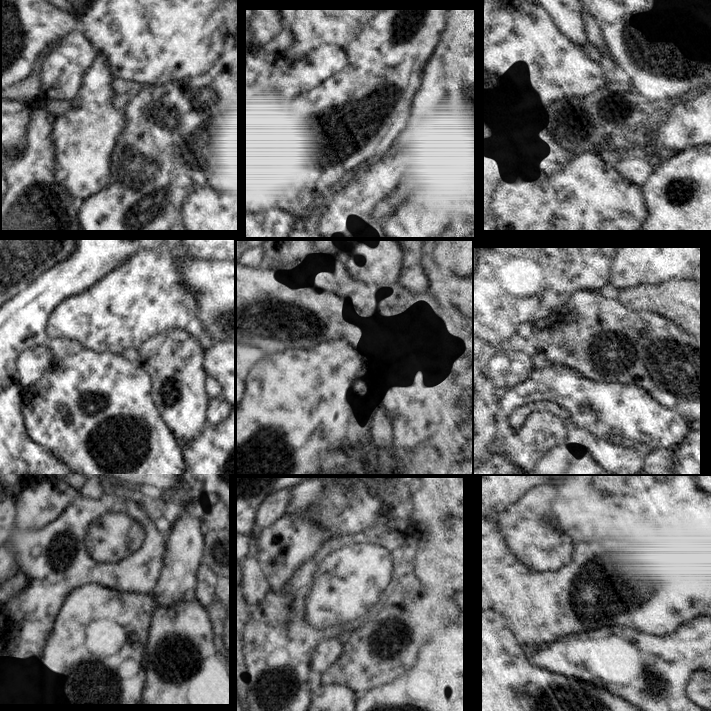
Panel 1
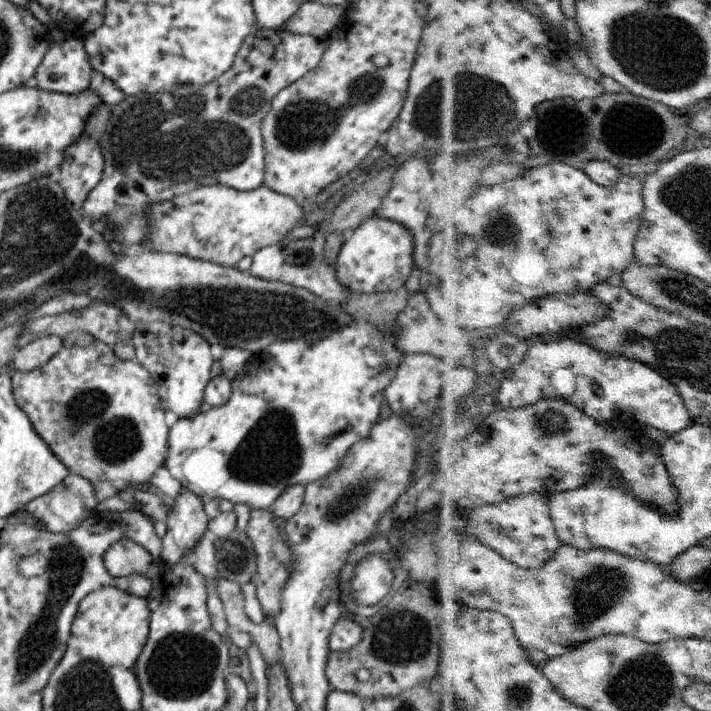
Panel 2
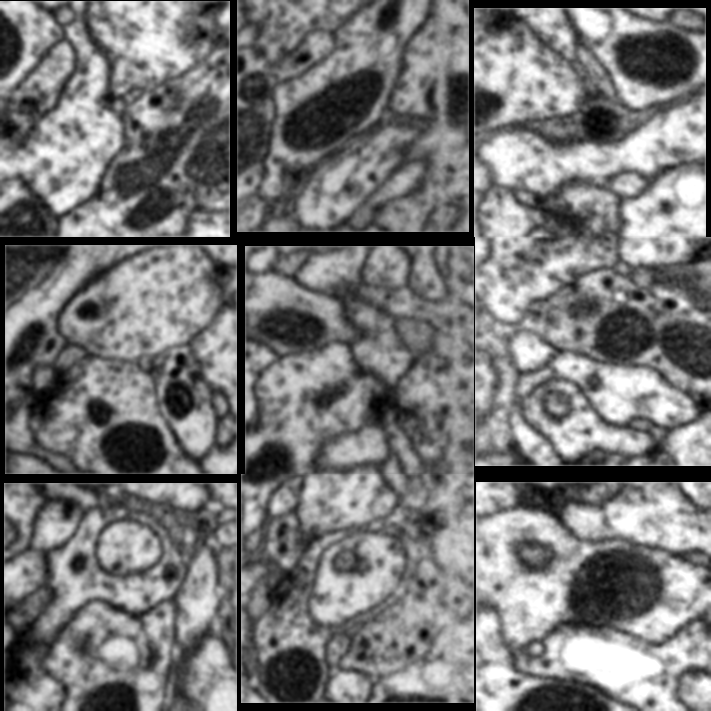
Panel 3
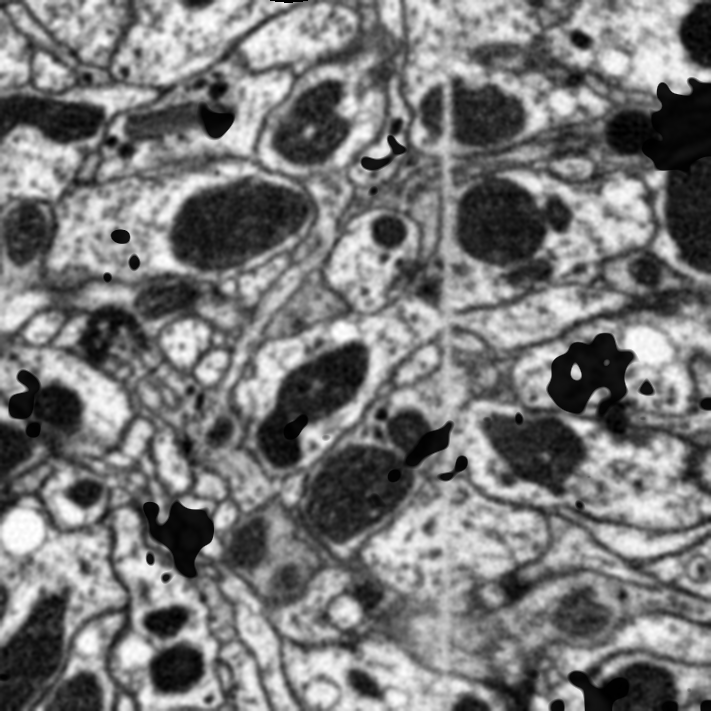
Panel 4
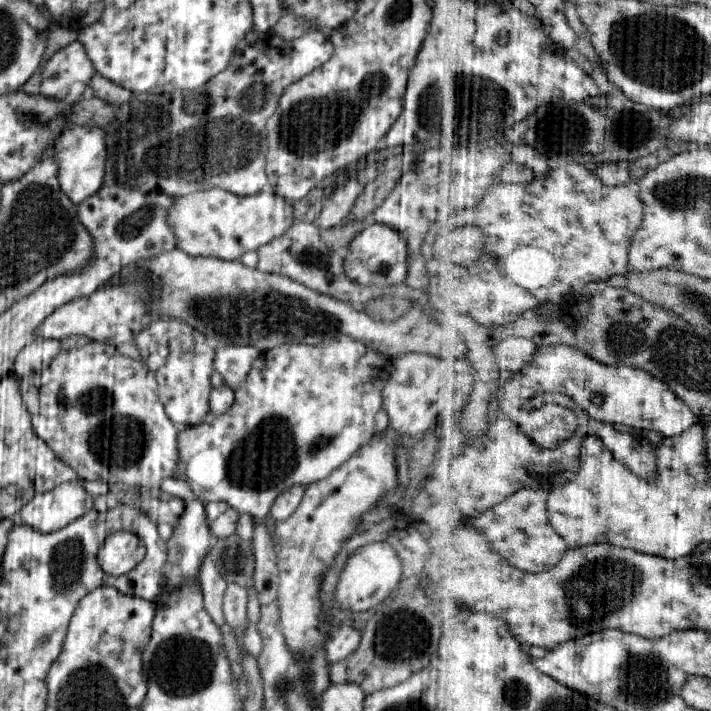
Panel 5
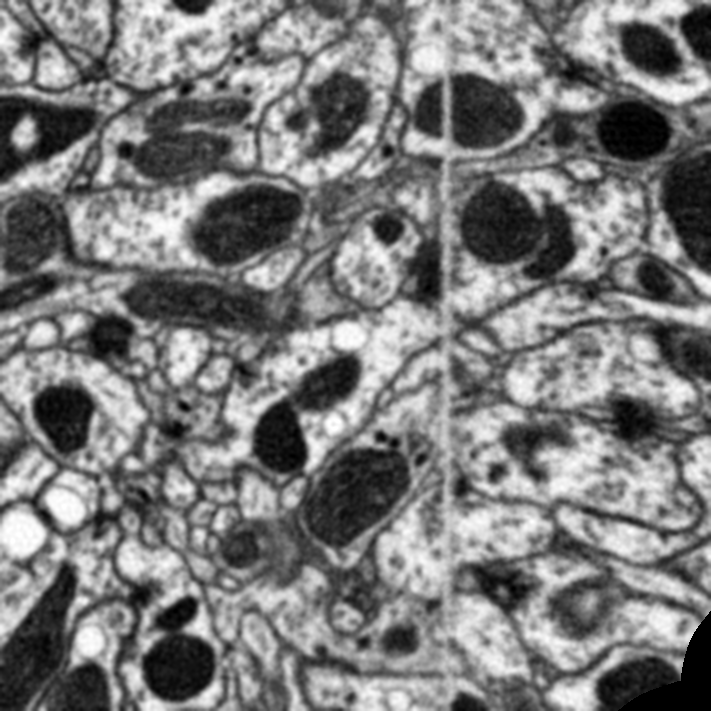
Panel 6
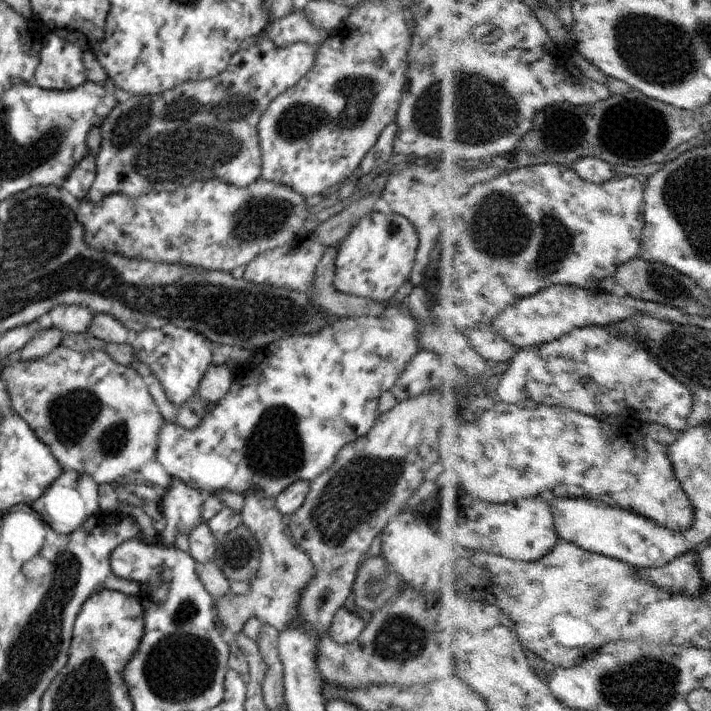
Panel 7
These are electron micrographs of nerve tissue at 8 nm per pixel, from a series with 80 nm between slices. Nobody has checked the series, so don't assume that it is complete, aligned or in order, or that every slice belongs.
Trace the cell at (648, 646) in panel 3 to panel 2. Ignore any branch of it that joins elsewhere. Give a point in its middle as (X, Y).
(642, 684)

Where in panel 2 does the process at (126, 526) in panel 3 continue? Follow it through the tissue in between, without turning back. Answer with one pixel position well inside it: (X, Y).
(181, 675)

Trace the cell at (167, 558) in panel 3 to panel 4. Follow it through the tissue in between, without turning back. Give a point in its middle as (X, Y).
(53, 582)

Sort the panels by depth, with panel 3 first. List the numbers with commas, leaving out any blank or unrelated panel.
3, 1, 5, 2, 7, 6, 4

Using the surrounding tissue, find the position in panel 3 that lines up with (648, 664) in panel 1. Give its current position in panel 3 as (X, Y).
(642, 669)

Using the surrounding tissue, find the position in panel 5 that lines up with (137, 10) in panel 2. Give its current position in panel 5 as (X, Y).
(137, 10)

